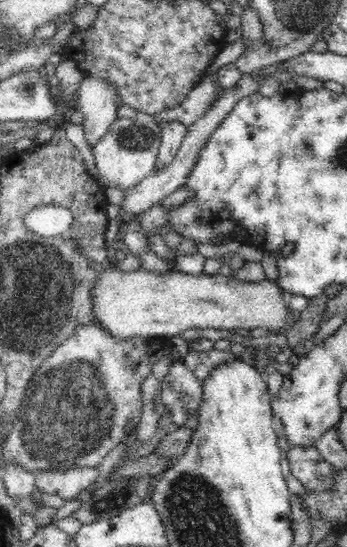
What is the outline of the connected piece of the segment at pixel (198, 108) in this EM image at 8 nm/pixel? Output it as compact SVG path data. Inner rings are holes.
M211 74L198 86L195 86L195 89L180 106L163 110L162 114L156 115L154 118L158 123L178 121L185 127L189 127L195 120L202 118L208 112L210 105L218 99L221 92L222 89L217 84L217 74Z

